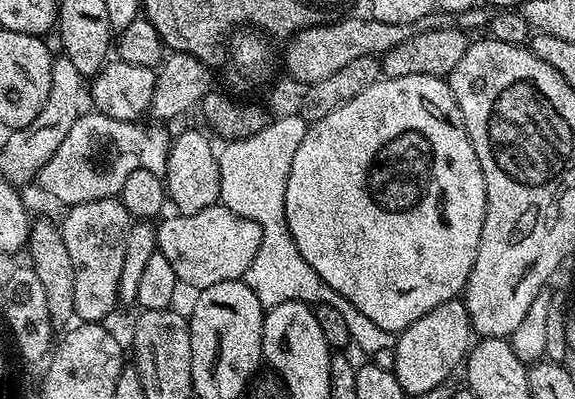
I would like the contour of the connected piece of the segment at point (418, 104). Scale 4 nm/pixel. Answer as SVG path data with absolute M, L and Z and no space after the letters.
M408 75L407 77L386 77L379 79L372 87L360 91L348 103L336 107L328 115L313 122L307 128L304 139L300 139L300 147L296 147L296 155L292 155L292 171L288 171L288 187L284 191L284 211L288 231L308 267L332 287L332 291L340 291L348 303L352 303L361 313L368 315L372 323L384 327L392 334L399 334L420 315L428 315L432 307L440 307L440 303L455 300L465 290L466 280L476 259L476 251L480 243L480 231L484 227L486 214L486 188L484 175L480 171L480 159L476 159L476 151L462 126L462 114L452 95L449 84L443 78L428 75Z

